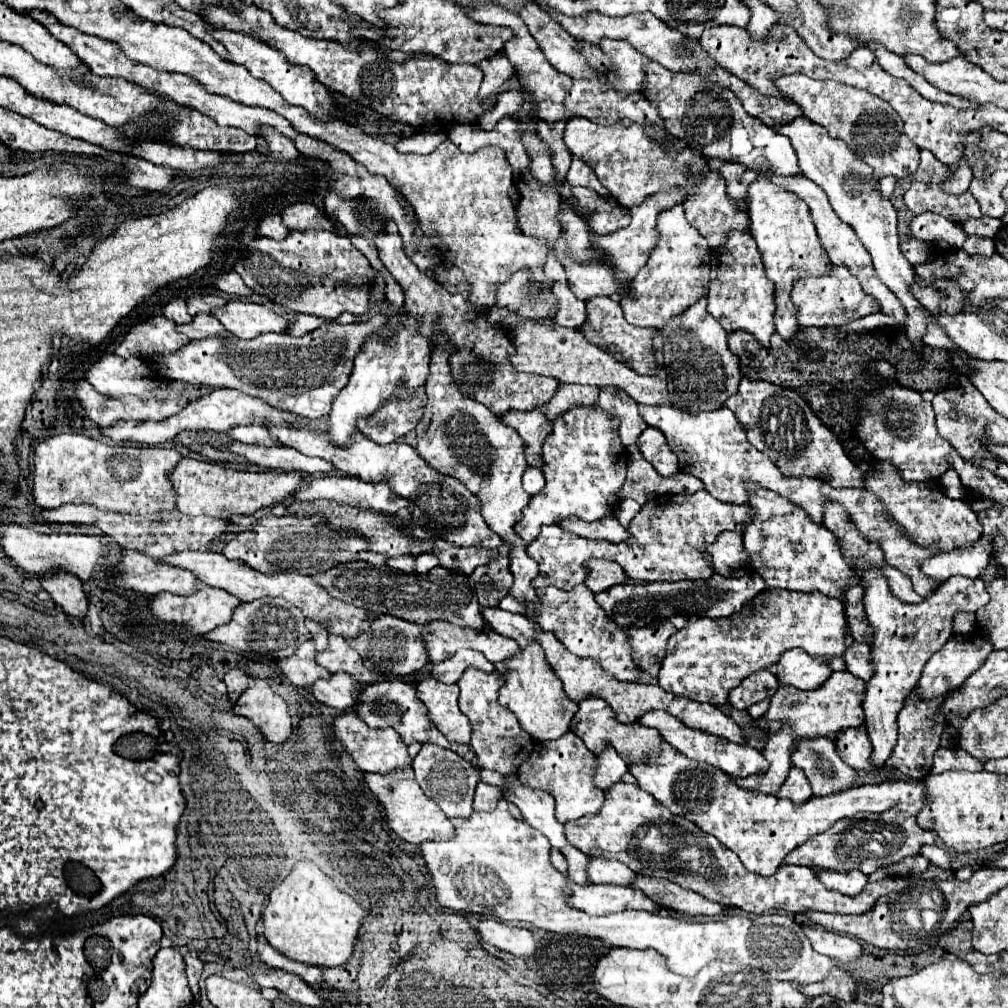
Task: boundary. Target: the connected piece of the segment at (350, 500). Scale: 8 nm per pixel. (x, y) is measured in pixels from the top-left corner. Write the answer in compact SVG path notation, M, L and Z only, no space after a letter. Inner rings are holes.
M322 476L312 478L306 490L296 494L298 500L334 500L358 508L374 508L388 514L396 514L408 508L408 500L394 494L386 480L364 482L358 476Z

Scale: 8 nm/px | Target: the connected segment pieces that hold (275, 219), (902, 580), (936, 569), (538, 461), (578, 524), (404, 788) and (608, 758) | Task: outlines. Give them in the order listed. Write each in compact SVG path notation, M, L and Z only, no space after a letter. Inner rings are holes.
M268 214L266 218L262 218L260 224L258 224L258 228L256 228L256 232L260 236L270 236L274 240L282 240L288 234L288 230L282 226L278 214Z
M886 562L880 564L880 570L882 570L882 576L888 580L888 586L890 586L890 592L902 600L902 602L908 602L908 604L916 604L916 602L922 602L922 596L916 594L916 590L912 588L912 580L902 574L900 570L894 570L892 566L888 566Z
M986 536L974 544L966 544L952 552L938 554L922 564L922 572L932 576L938 584L948 580L954 574L962 574L968 578L976 578L984 572L994 552L994 538Z
M540 408L534 410L514 410L510 414L500 416L502 422L506 422L506 426L518 430L518 434L524 438L526 442L526 460L530 466L542 468L544 460L542 460L542 444L546 440L546 436L552 430L552 422L548 422L548 418L544 416L544 412Z
M614 516L604 518L602 522L582 522L580 518L564 518L560 522L560 526L566 532L572 532L572 534L582 536L582 538L592 538L592 540L620 542L620 540L626 540L630 536L626 532L626 528L622 528Z
M410 766L398 768L394 770L394 774L364 774L364 780L370 788L370 792L376 796L376 800L384 806L386 812L386 822L390 826L390 830L400 836L406 842L412 844L422 844L426 840L446 840L452 834L452 822L444 816L444 812L436 806L434 800L426 798L426 794L422 794L416 778L410 772Z
M604 748L596 758L596 770L594 770L594 782L602 788L608 790L612 784L620 782L622 774L628 772L626 762L618 756L614 748Z

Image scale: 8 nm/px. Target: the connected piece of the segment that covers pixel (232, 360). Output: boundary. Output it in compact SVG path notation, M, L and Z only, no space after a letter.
M376 314L370 322L364 324L324 324L318 330L294 338L288 334L260 334L258 338L242 340L236 336L226 336L226 338L202 338L202 340L190 340L176 352L166 352L158 356L154 362L160 368L160 374L164 378L172 380L182 380L190 382L194 386L212 386L212 388L234 388L240 390L248 396L260 398L268 402L274 408L296 412L308 420L322 418L330 412L330 404L334 396L346 386L348 376L352 372L352 362L358 350L362 348L364 340L370 334L390 334L390 326L384 324L386 318L382 314Z

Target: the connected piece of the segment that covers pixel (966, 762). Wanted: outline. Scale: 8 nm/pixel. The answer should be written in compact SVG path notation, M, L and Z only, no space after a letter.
M952 746L952 748L938 748L934 754L934 764L930 774L942 774L946 770L984 770L984 764L974 762L970 754L966 754L962 748Z

